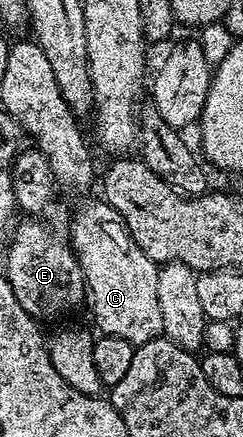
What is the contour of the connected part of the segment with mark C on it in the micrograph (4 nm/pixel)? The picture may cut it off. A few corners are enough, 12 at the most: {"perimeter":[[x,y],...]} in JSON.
{"perimeter":[[101,198],[69,242],[98,331],[136,346],[163,331],[159,266]]}

